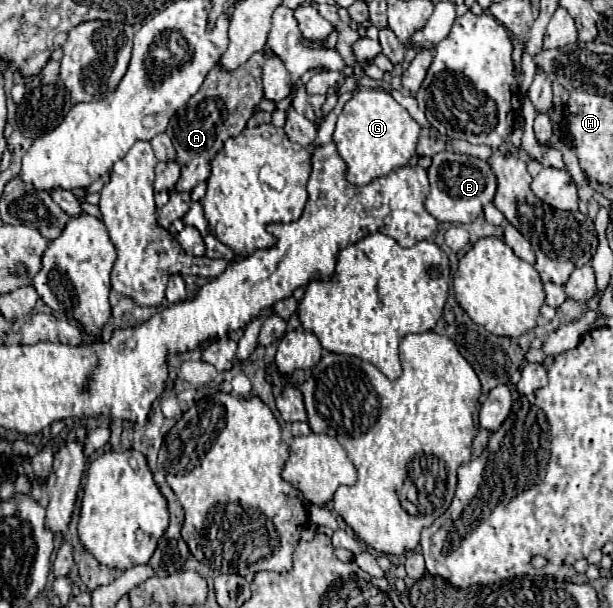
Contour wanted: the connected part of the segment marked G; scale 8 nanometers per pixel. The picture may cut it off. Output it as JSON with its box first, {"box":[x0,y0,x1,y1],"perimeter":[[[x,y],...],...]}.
{"box":[334,89,420,185],"perimeter":[[[358,89],[338,115],[334,143],[348,165],[346,179],[354,185],[366,185],[372,179],[392,173],[396,167],[408,165],[416,153],[418,135],[420,125],[400,103],[394,101],[390,93],[380,89]]]}

